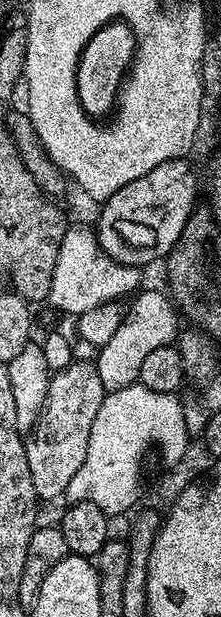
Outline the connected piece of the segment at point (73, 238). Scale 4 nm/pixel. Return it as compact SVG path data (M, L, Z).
M69 226L60 243L58 261L54 267L54 281L50 285L47 300L61 307L71 317L80 316L88 309L113 300L116 295L134 287L139 288L140 271L136 267L127 267L124 263L115 263L100 248L96 235L88 227Z

